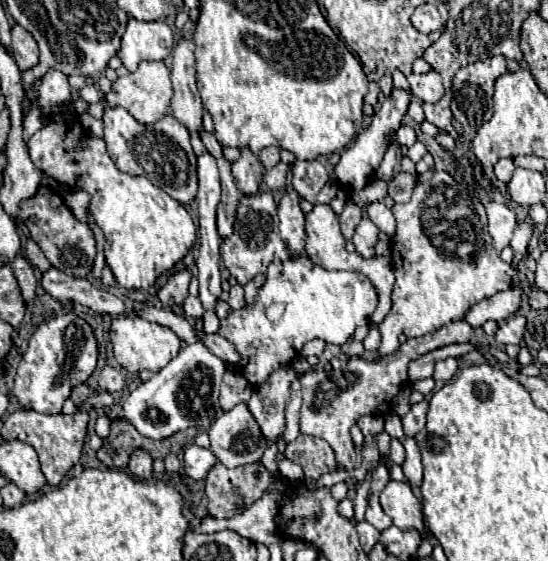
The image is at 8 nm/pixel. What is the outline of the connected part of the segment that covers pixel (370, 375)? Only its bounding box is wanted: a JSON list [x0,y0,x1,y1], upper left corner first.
[300,321,472,471]

